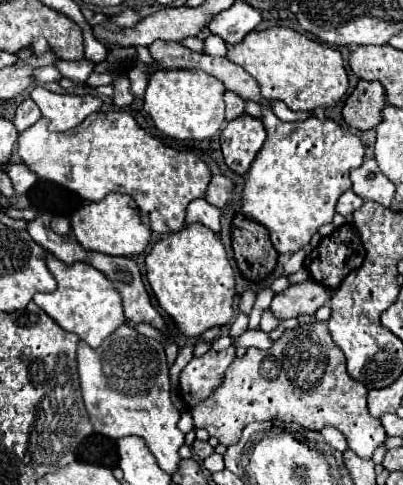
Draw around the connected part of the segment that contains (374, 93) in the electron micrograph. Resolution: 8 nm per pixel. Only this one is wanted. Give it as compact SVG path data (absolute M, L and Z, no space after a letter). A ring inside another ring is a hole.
M360 81L344 105L344 121L348 127L374 129L382 121L382 109L386 105L386 91L380 81Z

